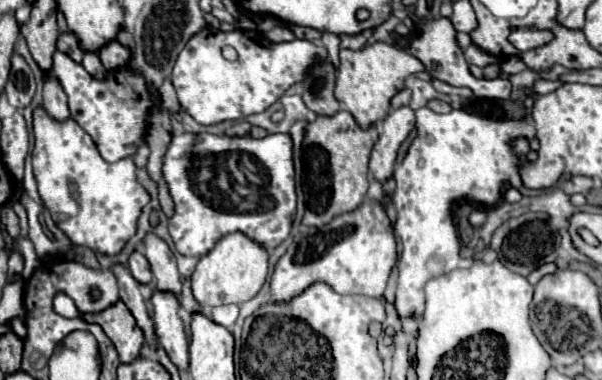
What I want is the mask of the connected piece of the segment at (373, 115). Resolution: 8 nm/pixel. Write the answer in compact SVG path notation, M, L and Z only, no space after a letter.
M371 43L365 45L359 51L353 49L341 49L339 53L341 63L337 69L337 85L335 85L335 97L347 107L347 111L355 117L355 121L361 127L369 127L371 123L377 123L389 113L389 101L391 97L403 89L405 79L409 75L425 71L425 65L403 51L397 45L391 43Z

